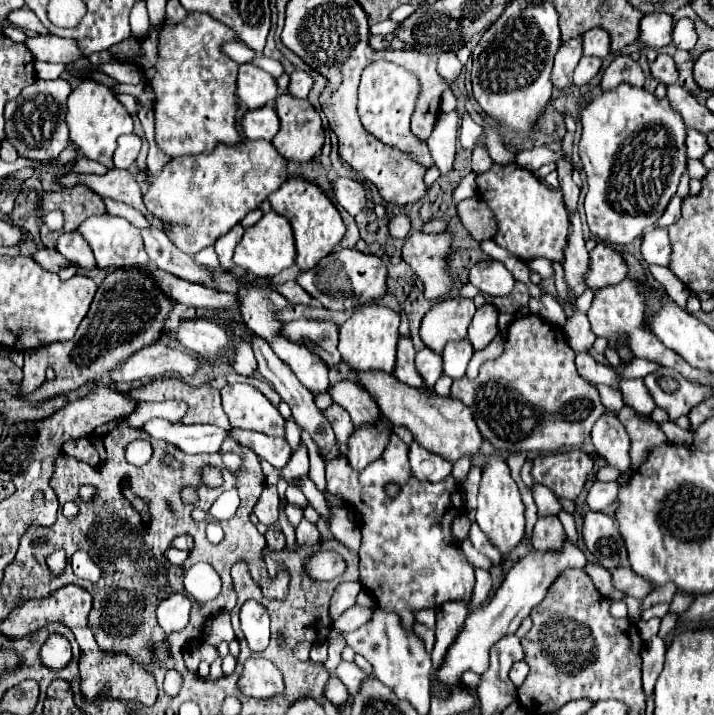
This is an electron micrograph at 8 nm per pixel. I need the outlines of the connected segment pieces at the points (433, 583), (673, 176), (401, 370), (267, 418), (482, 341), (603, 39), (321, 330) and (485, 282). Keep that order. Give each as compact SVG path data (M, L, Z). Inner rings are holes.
M390 436L388 448L382 452L378 460L374 460L366 470L356 472L350 468L348 460L342 456L340 460L326 464L326 480L328 490L332 494L344 496L352 504L352 508L362 516L362 548L360 548L360 582L374 594L374 600L384 608L384 612L396 612L406 631L410 631L415 623L414 612L420 608L438 608L444 602L464 602L470 606L475 584L474 568L468 564L462 550L456 546L456 540L450 532L452 520L466 512L460 488L454 478L446 478L442 482L420 482L412 476L408 464L408 446L396 436ZM396 482L400 484L400 494L396 498L388 498L384 494L384 484Z
M620 84L616 90L594 96L582 110L580 122L580 160L588 182L584 210L590 232L600 240L608 240L608 244L630 244L636 236L656 226L670 198L676 194L680 174L686 170L686 126L666 100L656 100L654 94L630 84Z
M400 338L398 342L398 358L396 358L396 372L394 376L412 386L412 388L420 388L420 390L426 390L424 386L424 380L420 380L420 372L416 372L416 366L414 366L414 348L412 348L412 340L410 338Z
M228 384L222 388L222 408L236 428L256 430L268 436L284 436L286 418L278 408L250 384Z
M484 302L468 326L468 340L476 350L484 348L498 334L498 308L492 302Z
M592 28L592 30L588 30L588 32L582 34L584 56L604 58L604 56L608 56L608 48L610 48L610 38L608 38L606 30Z
M294 320L288 322L288 336L306 342L328 368L340 364L338 352L338 326L326 320Z
M482 260L470 268L468 280L486 296L506 296L514 286L514 276L498 260Z

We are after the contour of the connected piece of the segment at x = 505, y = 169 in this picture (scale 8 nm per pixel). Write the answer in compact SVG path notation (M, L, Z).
M494 164L488 172L478 174L476 178L478 194L492 208L498 224L498 232L493 241L504 244L504 248L524 262L532 262L536 258L546 258L550 262L564 262L564 248L568 244L568 214L562 204L562 192L542 184L530 170L520 168L518 164Z

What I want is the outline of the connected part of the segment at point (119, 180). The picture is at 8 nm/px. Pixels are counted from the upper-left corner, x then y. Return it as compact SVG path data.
M112 170L112 172L106 172L104 176L66 174L58 182L62 186L74 186L74 182L84 182L88 188L92 188L102 198L114 198L114 200L120 200L124 204L132 204L132 208L136 208L138 212L144 212L156 228L164 230L164 224L160 224L160 220L156 220L152 214L148 214L148 210L142 202L142 190L140 190L138 182L134 180L134 176L128 170Z

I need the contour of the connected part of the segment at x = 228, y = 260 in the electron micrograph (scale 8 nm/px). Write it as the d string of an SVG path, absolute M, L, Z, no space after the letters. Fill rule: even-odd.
M236 224L228 234L220 236L214 244L216 252L218 252L218 258L220 258L220 264L222 264L222 270L232 270L232 272L242 272L236 268L236 264L232 262L232 252L236 248L236 244L242 240L242 232L244 228L240 224Z

